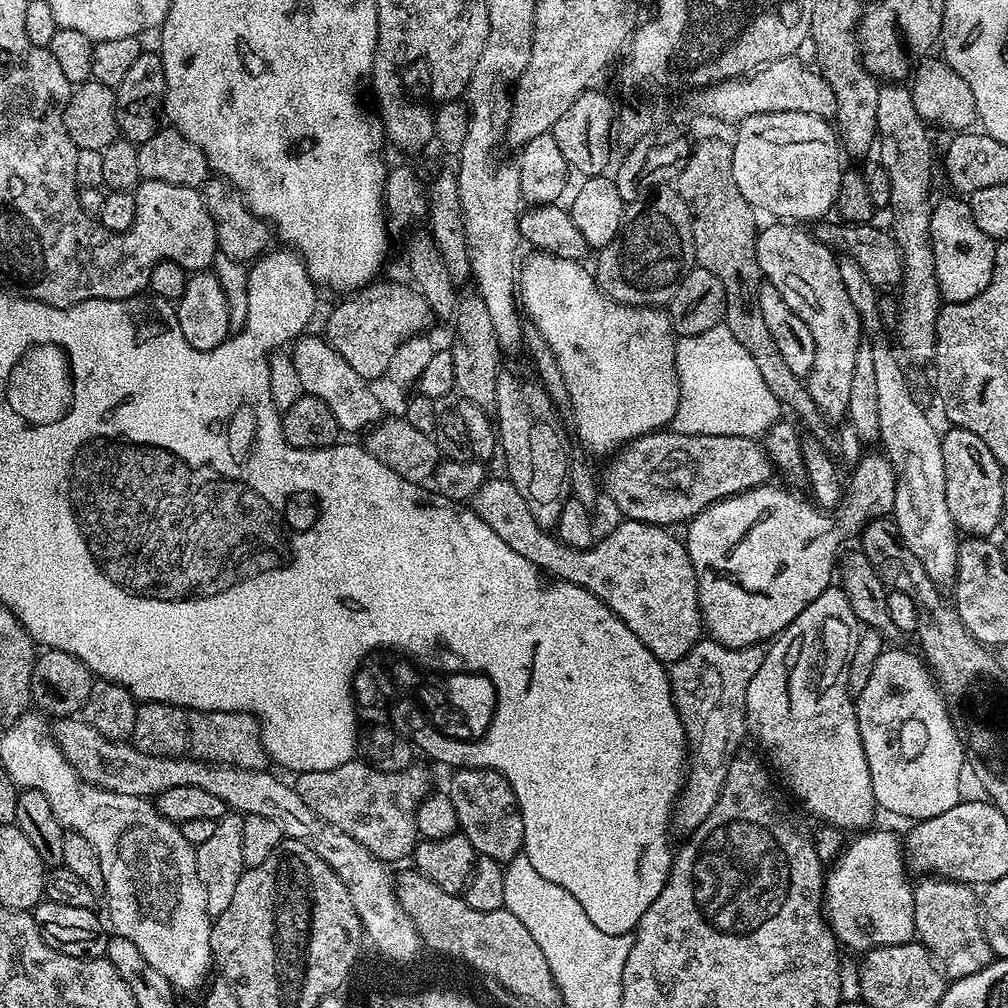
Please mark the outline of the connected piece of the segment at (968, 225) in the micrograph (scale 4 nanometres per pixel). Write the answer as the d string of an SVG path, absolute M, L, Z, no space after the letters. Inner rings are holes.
M952 196L946 197L945 200L937 199L933 203L930 230L940 295L947 303L957 304L966 302L986 290L990 274L994 270L996 244L989 236L982 234L982 230L978 230L971 203L967 199Z

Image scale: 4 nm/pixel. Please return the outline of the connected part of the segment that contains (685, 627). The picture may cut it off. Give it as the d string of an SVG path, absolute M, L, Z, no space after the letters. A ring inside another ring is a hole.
M507 478L500 480L485 479L484 485L481 486L471 498L470 507L476 516L510 546L526 562L530 562L535 568L540 569L541 573L549 577L565 580L571 584L582 586L590 590L590 594L597 596L607 608L654 654L654 658L661 660L665 666L670 666L678 658L682 658L692 649L694 645L702 639L702 621L700 619L700 603L698 602L698 582L696 581L696 571L690 562L685 541L675 536L675 531L658 524L647 524L637 520L619 521L613 532L608 532L599 537L595 544L588 548L571 548L566 546L557 538L549 529L538 526L534 522L534 516L526 507L526 501L518 490Z

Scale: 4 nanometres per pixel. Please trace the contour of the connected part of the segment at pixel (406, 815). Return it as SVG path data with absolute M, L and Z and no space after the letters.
M353 758L334 770L301 772L295 777L298 798L330 826L350 834L379 860L407 861L418 843L416 811L429 795L428 772L419 766L401 772L383 772L371 768L363 759Z

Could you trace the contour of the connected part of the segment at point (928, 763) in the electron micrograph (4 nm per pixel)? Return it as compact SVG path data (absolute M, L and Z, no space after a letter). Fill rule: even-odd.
M900 647L883 649L870 680L855 697L854 703L877 805L883 811L885 808L896 816L909 816L909 821L915 822L934 818L934 814L946 814L950 806L960 803L960 775L964 772L966 744L952 725L953 713L928 665L915 651L907 652Z

